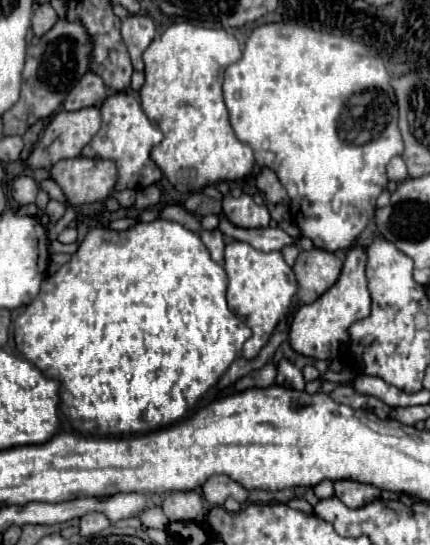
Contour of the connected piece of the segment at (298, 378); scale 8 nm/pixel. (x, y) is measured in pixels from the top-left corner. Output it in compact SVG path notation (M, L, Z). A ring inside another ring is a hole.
M279 363L279 377L277 383L283 387L291 387L291 389L303 389L305 387L305 379L303 373L293 365L293 363Z

